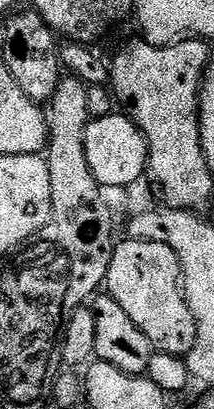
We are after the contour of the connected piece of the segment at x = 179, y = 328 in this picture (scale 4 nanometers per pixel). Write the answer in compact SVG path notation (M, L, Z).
M132 237L126 238L126 240L126 243L118 242L113 248L111 265L107 269L107 277L104 281L107 294L115 301L119 301L119 305L125 310L127 317L131 317L131 321L135 321L135 325L139 325L143 337L147 337L147 341L151 341L151 345L160 354L187 357L197 344L197 326L189 303L183 294L179 257L170 247L162 243Z

